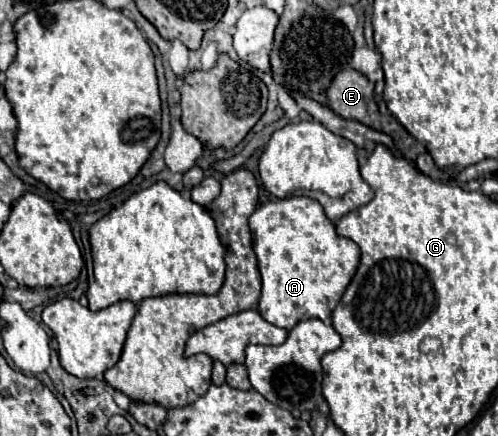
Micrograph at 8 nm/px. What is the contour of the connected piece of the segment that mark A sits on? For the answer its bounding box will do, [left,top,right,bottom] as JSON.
[250,197,360,329]

